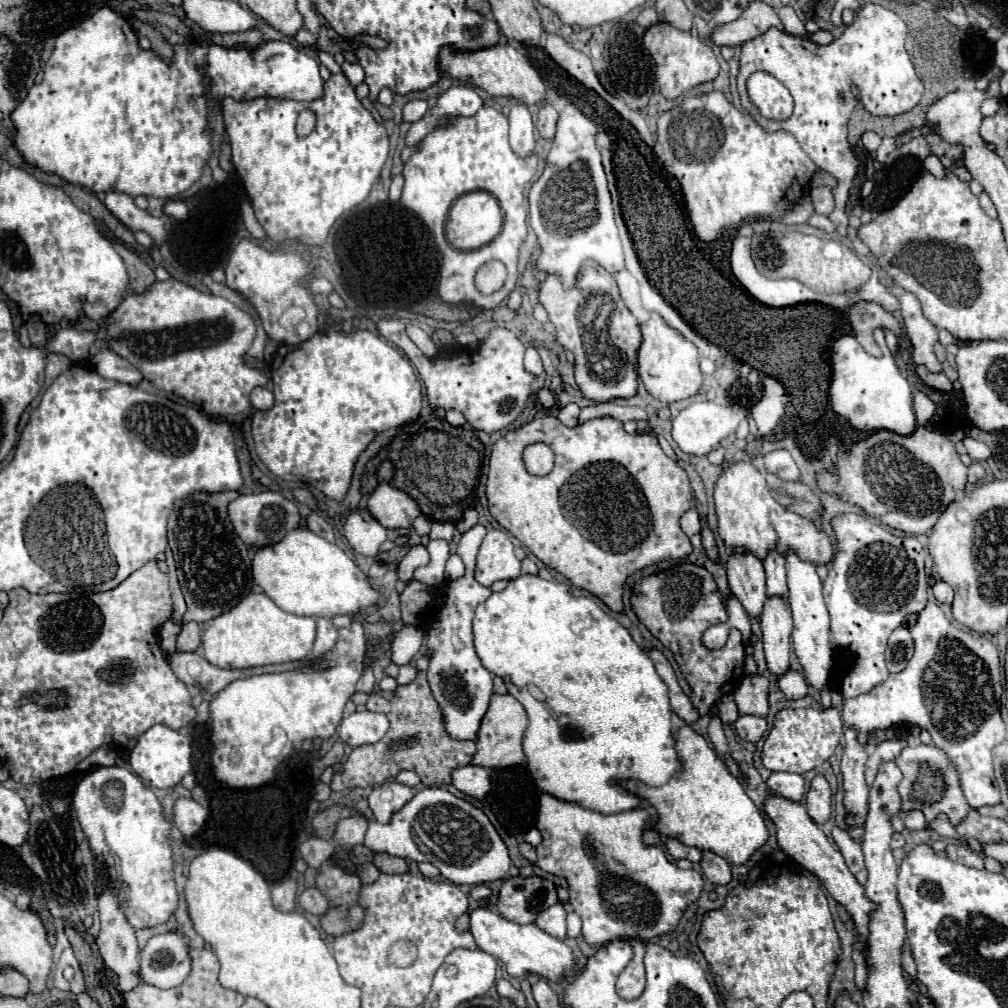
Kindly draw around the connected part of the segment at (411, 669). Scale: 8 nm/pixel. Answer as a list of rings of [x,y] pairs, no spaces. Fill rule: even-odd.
[[[406,664],[406,666],[400,666],[400,672],[398,672],[398,684],[410,684],[414,678],[416,678],[418,670],[414,664]]]

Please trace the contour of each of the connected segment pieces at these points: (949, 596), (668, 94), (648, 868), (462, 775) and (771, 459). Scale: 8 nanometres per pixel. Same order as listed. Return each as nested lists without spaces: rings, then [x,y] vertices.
[[[942,580],[934,584],[932,592],[934,592],[934,598],[936,598],[938,602],[942,602],[942,604],[952,604],[952,600],[954,600],[952,588],[950,588],[946,582],[942,582]]]
[[[658,22],[646,30],[644,48],[648,48],[650,56],[654,58],[656,82],[664,98],[678,98],[680,94],[692,90],[694,86],[710,82],[718,76],[718,62],[710,42],[700,40],[692,32],[678,30],[666,22]]]
[[[542,794],[540,798],[540,810],[538,810],[538,824],[536,828],[542,834],[542,842],[536,846],[538,860],[536,866],[544,872],[550,872],[554,876],[564,876],[568,882],[568,892],[570,892],[570,904],[574,912],[582,918],[582,938],[590,946],[604,946],[612,940],[626,940],[632,944],[634,950],[634,960],[626,966],[622,976],[618,976],[616,990],[618,996],[624,1000],[636,1000],[646,984],[644,976],[644,948],[648,940],[670,934],[676,930],[684,910],[698,900],[704,880],[700,872],[696,870],[680,870],[676,864],[672,864],[664,850],[658,846],[644,844],[642,834],[644,826],[648,822],[648,810],[646,808],[636,808],[630,812],[622,814],[612,814],[604,816],[594,810],[586,810],[578,804],[572,802],[562,802],[556,800],[554,796]]]
[[[460,766],[452,774],[452,784],[472,798],[484,798],[490,792],[490,776],[482,766]]]
[[[774,450],[770,454],[764,456],[764,466],[768,472],[776,474],[780,480],[786,482],[798,482],[800,480],[800,472],[796,462],[792,460],[788,450]]]

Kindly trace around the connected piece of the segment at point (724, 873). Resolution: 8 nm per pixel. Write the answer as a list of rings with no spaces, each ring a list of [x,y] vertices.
[[[704,852],[700,866],[702,866],[704,876],[706,876],[712,884],[722,884],[722,886],[724,886],[724,884],[728,884],[728,882],[732,880],[730,864],[728,864],[724,858],[720,858],[718,854],[714,854],[714,852]]]

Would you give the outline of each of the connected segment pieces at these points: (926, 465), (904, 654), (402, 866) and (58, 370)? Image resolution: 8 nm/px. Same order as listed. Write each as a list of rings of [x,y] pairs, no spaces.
[[[916,428],[916,432],[910,436],[900,436],[888,430],[880,430],[860,442],[854,442],[848,450],[840,448],[838,468],[816,472],[816,484],[822,492],[836,494],[842,502],[850,502],[862,508],[866,514],[878,518],[882,524],[890,528],[902,530],[906,534],[926,534],[936,524],[944,508],[952,500],[956,500],[958,494],[964,492],[966,472],[968,468],[960,462],[960,456],[954,450],[950,438],[936,430]]]
[[[906,626],[896,628],[888,638],[888,650],[886,650],[886,664],[890,672],[900,672],[906,668],[908,660],[912,658],[912,636]]]
[[[374,854],[374,866],[380,872],[386,872],[386,874],[406,874],[406,872],[410,872],[404,858],[390,856],[390,854]]]
[[[50,354],[48,362],[46,362],[46,386],[56,380],[56,376],[60,376],[62,372],[66,372],[72,366],[72,360],[68,356],[62,354]]]

